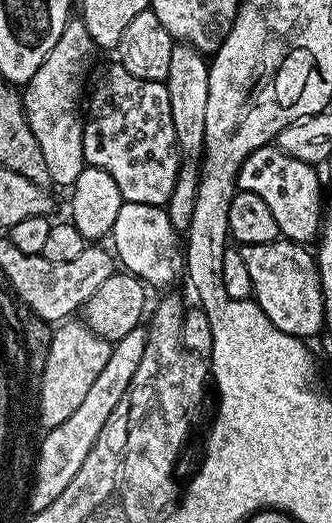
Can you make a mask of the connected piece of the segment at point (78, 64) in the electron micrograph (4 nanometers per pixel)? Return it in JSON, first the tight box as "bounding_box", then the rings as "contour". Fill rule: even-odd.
{"bounding_box":[23,19,98,187],"contour":[[[70,19],[58,43],[54,43],[54,51],[50,51],[42,67],[34,71],[23,90],[28,126],[30,131],[34,131],[34,139],[38,139],[38,147],[42,147],[46,168],[52,176],[52,185],[56,187],[70,187],[86,168],[82,151],[82,98],[85,96],[84,84],[88,81],[88,72],[92,69],[92,60],[95,59],[96,53],[98,54],[98,47],[94,39],[90,39],[86,23],[82,19]]]}

